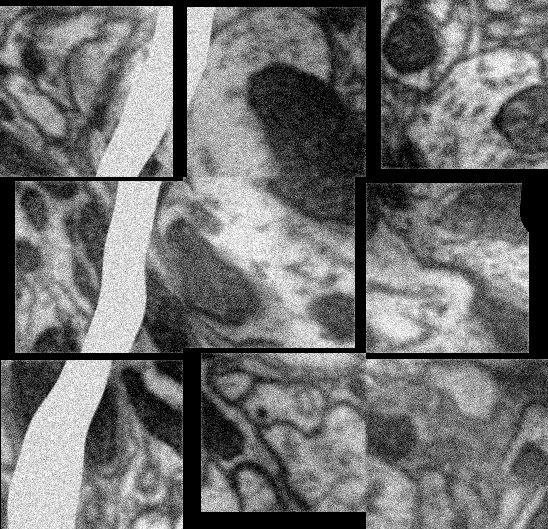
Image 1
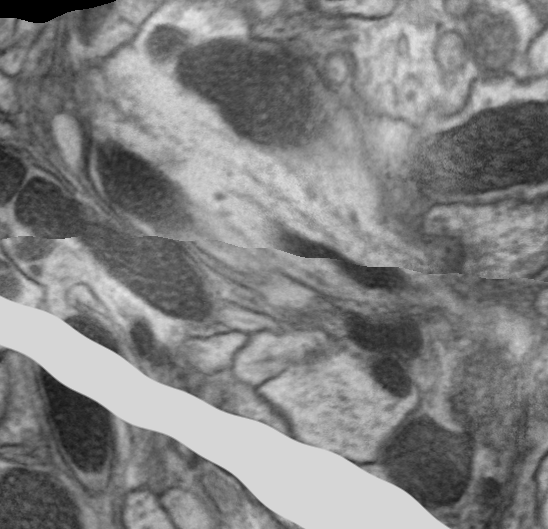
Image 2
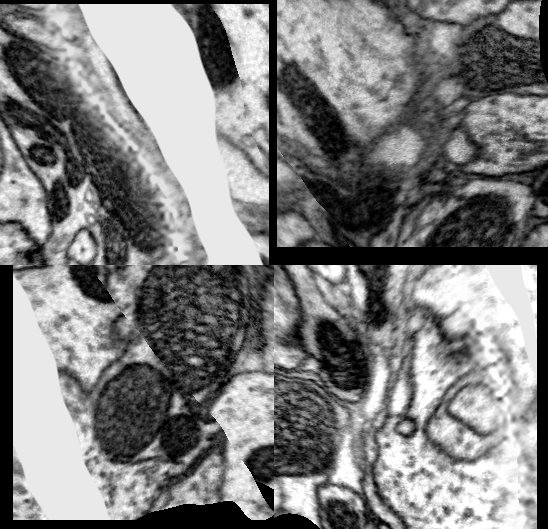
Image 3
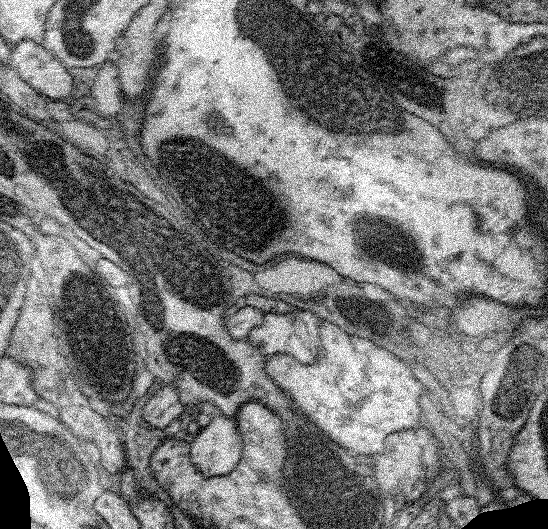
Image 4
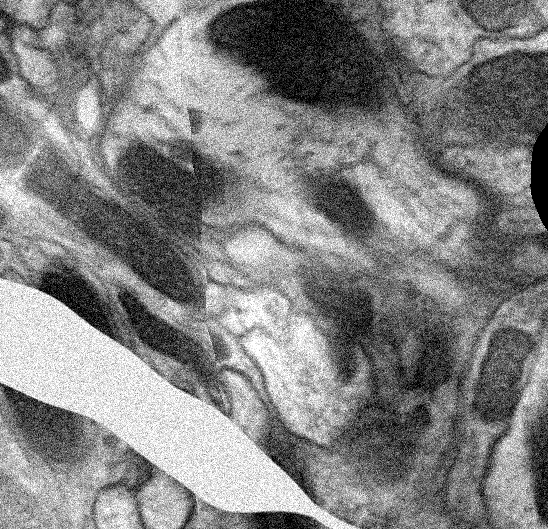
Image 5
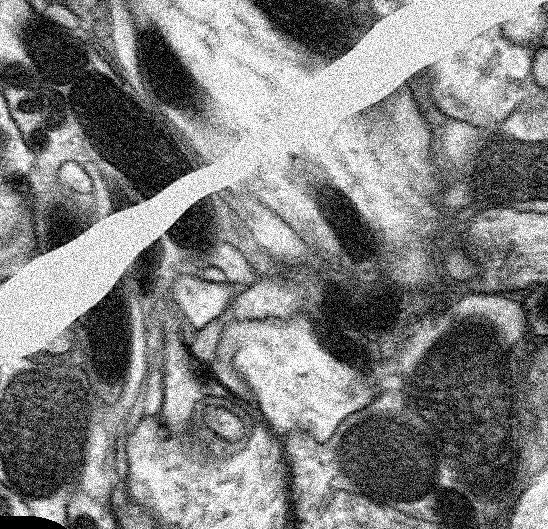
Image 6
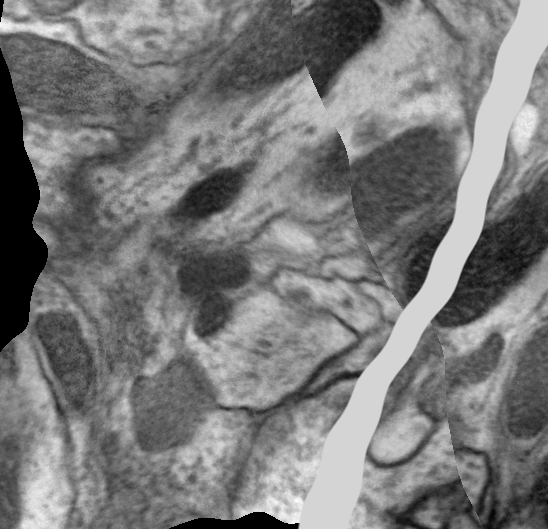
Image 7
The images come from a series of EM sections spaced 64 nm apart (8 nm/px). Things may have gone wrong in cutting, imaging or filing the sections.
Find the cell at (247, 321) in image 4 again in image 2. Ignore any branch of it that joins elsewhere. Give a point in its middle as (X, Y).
(211, 355)

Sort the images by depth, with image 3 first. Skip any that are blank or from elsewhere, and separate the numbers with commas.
3, 6, 2, 7, 5, 1, 4

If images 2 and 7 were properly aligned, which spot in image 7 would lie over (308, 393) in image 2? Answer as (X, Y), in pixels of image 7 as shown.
(311, 341)

